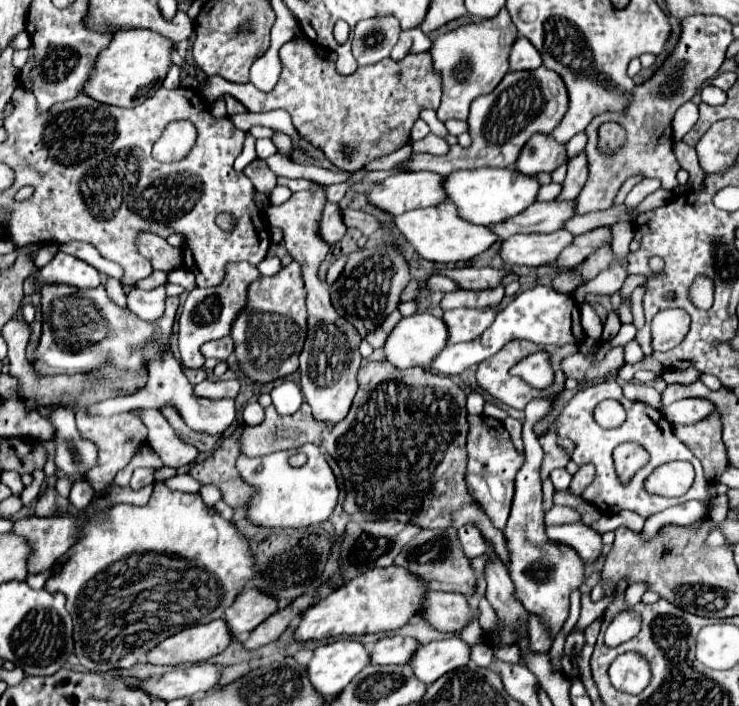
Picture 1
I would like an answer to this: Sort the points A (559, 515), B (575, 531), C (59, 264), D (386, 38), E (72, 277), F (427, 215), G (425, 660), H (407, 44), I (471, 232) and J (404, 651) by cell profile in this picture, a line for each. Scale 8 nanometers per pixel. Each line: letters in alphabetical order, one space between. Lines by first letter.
A
B
C E
D
F I
G
H
J

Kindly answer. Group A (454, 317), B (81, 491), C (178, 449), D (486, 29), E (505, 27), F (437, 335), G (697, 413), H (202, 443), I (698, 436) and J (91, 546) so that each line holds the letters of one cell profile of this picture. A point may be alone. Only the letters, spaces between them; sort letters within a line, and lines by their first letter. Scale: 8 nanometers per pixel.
A
B
C
D E
F
G
H
I
J

